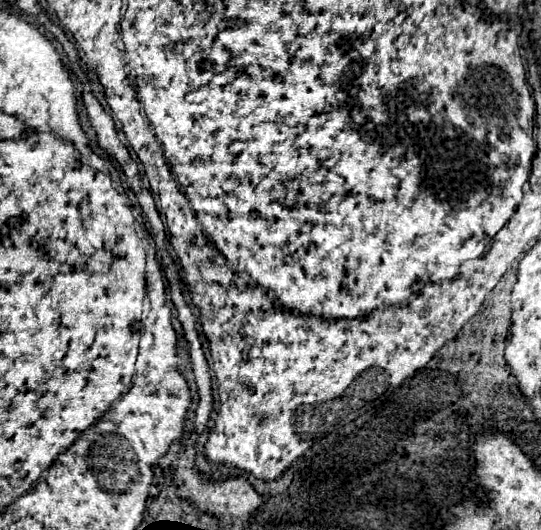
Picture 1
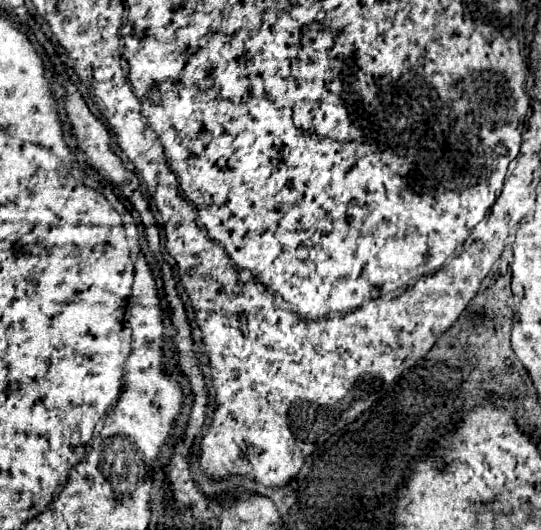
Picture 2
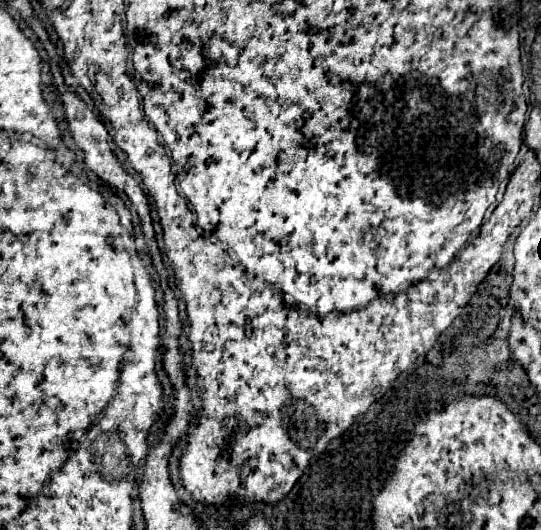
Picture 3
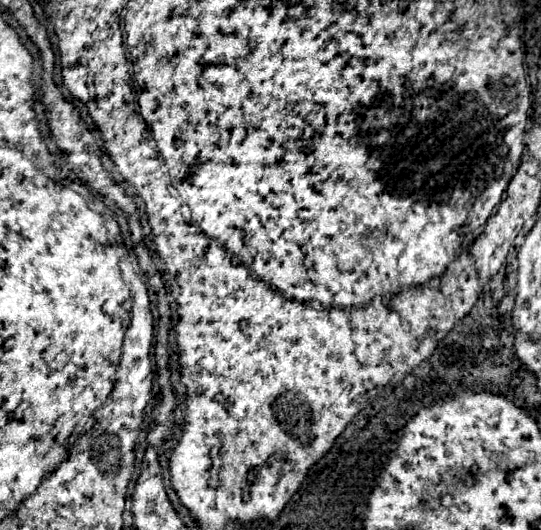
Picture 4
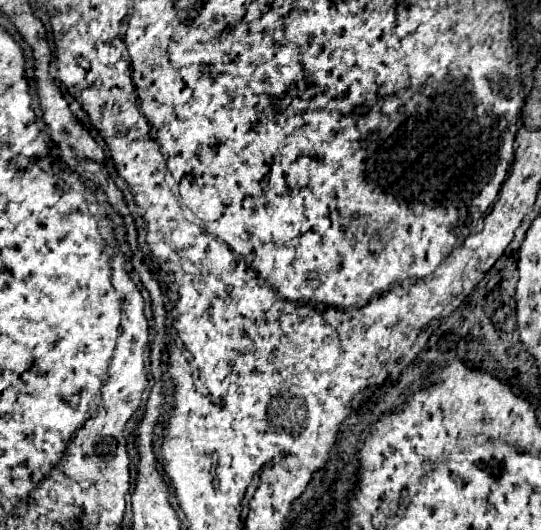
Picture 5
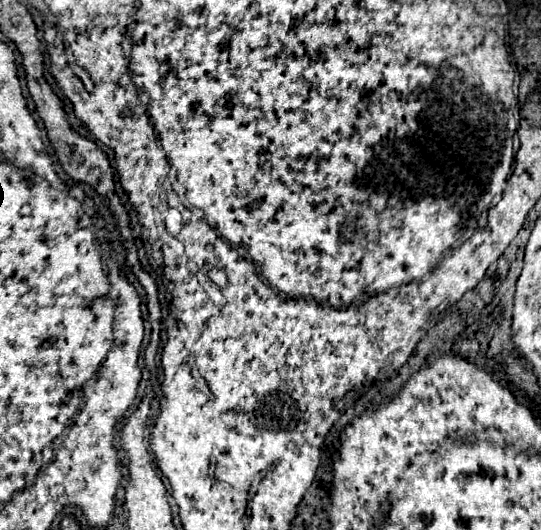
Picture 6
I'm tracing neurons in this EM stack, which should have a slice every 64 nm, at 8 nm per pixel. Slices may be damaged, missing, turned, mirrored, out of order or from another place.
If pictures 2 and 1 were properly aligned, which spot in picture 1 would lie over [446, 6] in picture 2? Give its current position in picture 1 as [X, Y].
[444, 7]

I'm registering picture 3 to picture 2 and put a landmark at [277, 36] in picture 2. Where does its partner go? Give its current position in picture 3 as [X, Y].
[275, 38]

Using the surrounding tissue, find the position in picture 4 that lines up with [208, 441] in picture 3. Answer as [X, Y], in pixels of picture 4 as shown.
[206, 443]

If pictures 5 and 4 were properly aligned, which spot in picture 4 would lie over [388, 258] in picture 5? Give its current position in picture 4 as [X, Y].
[389, 258]

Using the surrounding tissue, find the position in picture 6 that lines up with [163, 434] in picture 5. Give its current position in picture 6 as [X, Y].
[162, 432]

